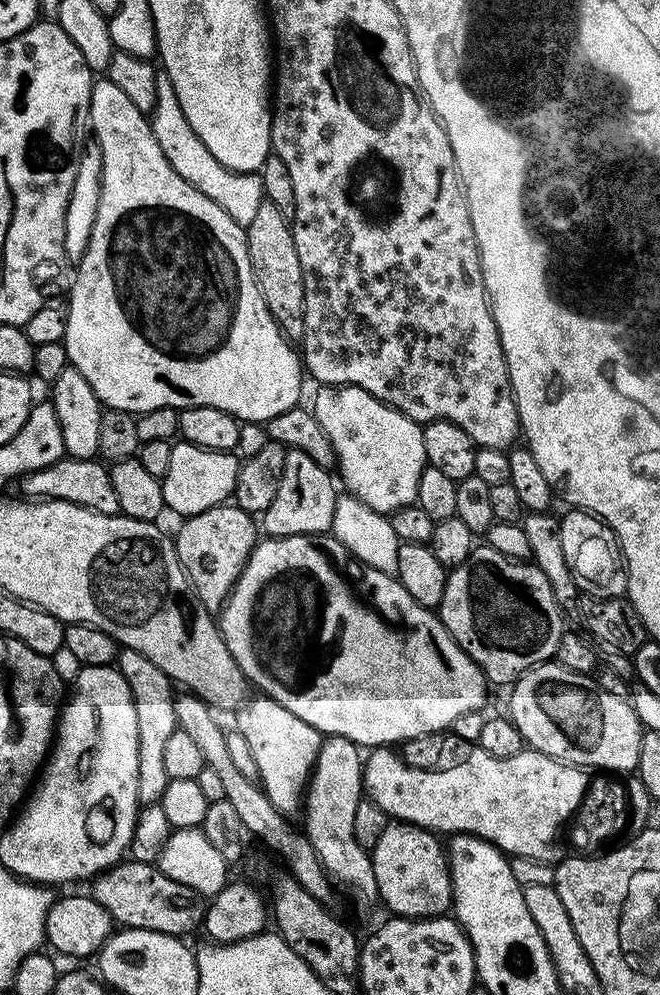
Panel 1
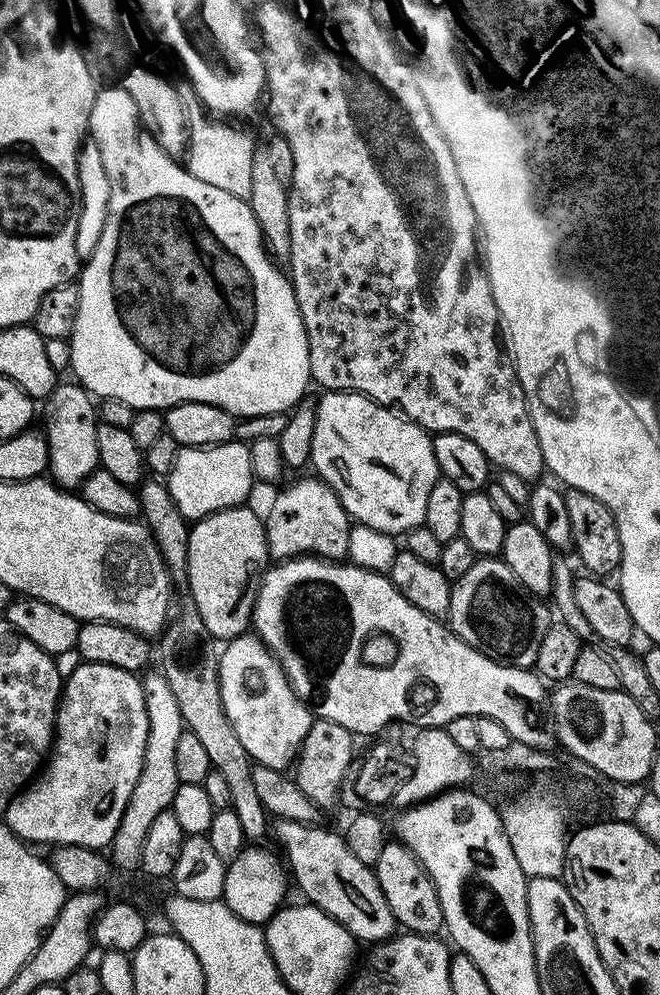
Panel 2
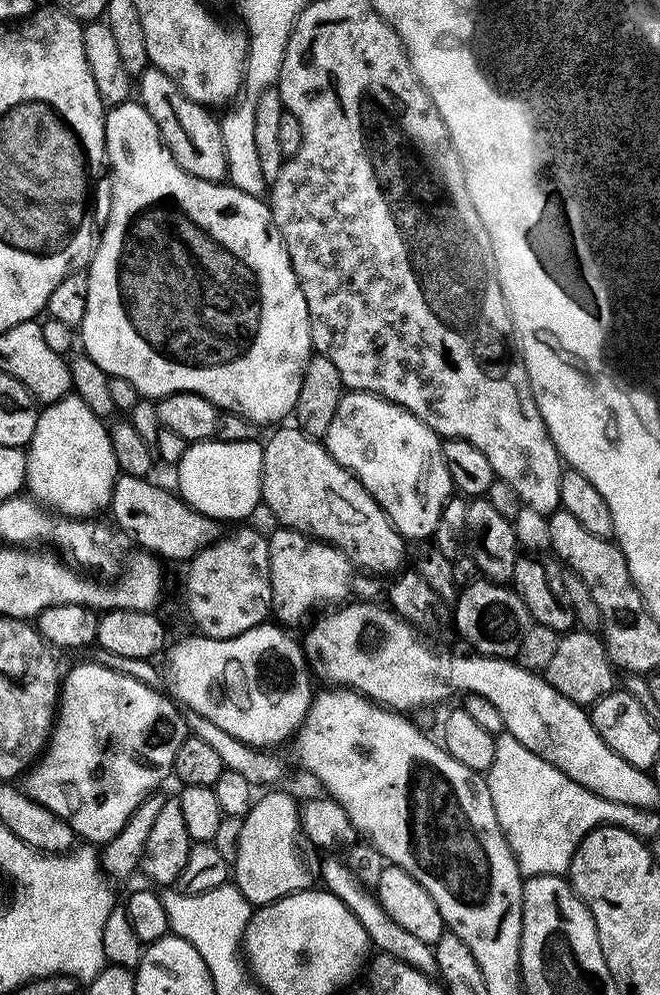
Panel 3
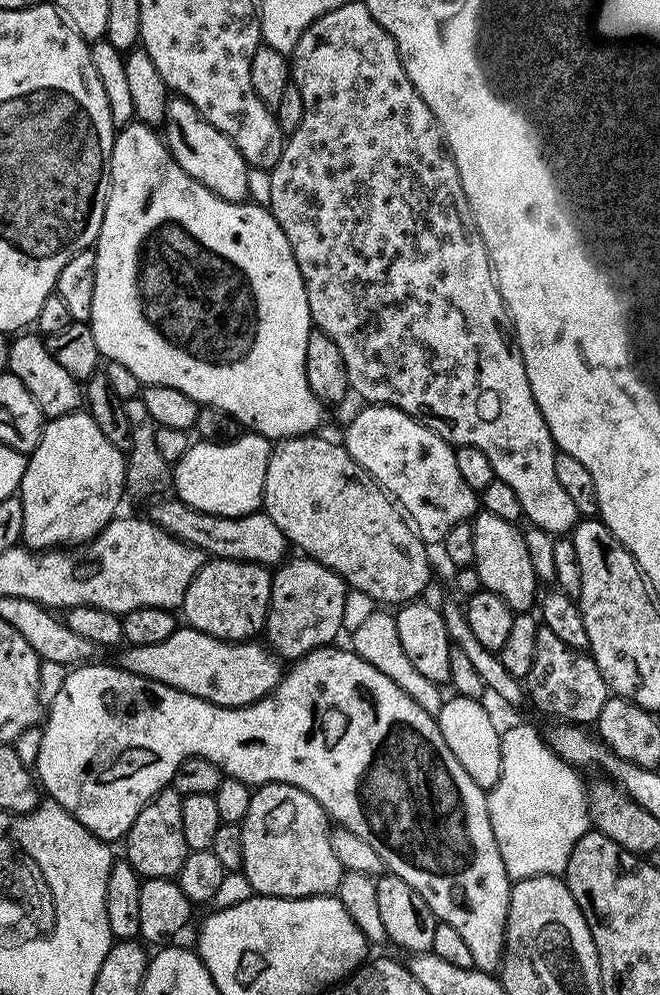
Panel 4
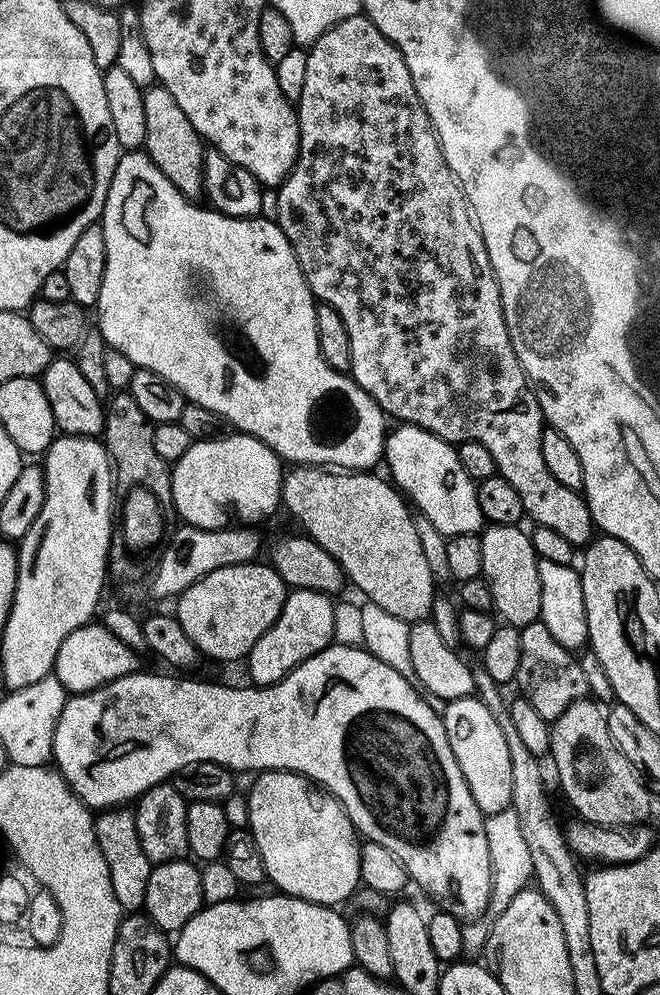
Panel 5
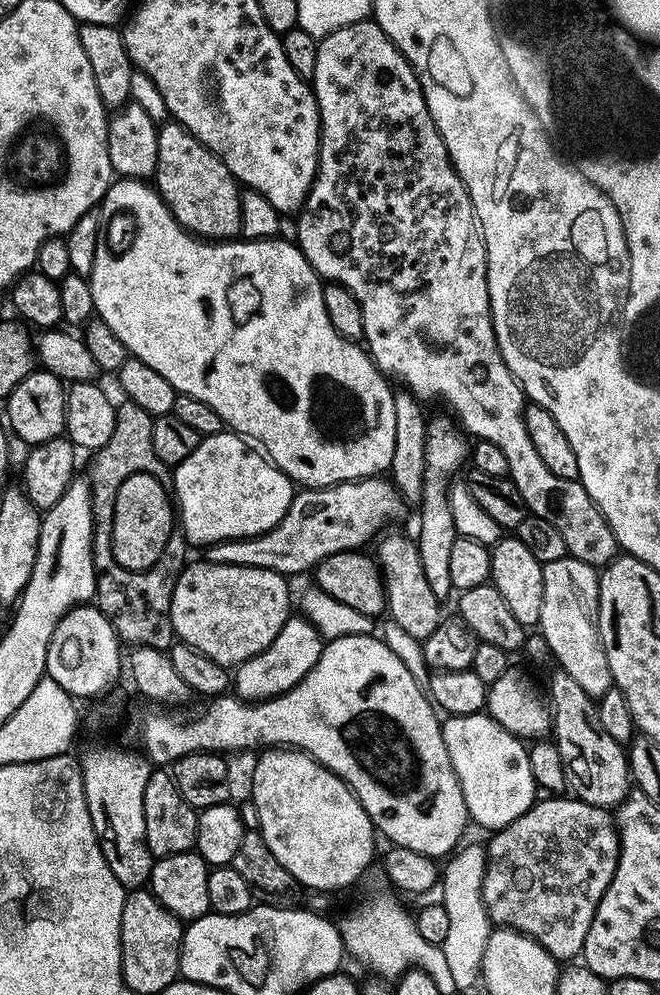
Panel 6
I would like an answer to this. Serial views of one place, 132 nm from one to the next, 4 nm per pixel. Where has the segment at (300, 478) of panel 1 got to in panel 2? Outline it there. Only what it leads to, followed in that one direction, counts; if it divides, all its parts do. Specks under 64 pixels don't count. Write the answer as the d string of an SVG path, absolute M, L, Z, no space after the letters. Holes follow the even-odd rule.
M315 474L286 485L273 498L263 521L268 554L273 561L291 560L293 556L318 556L322 560L340 562L347 557L353 521L338 494Z

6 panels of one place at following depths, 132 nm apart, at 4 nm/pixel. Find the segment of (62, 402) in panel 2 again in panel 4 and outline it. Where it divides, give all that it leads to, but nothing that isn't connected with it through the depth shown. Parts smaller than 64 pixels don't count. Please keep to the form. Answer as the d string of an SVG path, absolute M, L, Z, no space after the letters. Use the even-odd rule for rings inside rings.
M77 410L75 412L71 412L70 414L66 414L65 416L58 416L52 419L49 419L47 423L44 425L44 432L40 435L40 441L38 442L38 446L32 453L27 457L26 463L24 465L24 473L22 474L22 482L20 483L20 487L18 489L18 495L20 501L22 502L22 544L23 547L29 550L64 550L69 546L76 546L72 544L80 544L79 546L87 545L88 541L93 540L100 531L110 523L110 521L115 520L118 515L118 509L116 507L120 504L120 495L123 494L124 488L126 489L126 456L123 451L119 448L115 448L113 444L106 438L106 434L102 434L102 430L98 430L98 422L94 422L94 418L87 410Z

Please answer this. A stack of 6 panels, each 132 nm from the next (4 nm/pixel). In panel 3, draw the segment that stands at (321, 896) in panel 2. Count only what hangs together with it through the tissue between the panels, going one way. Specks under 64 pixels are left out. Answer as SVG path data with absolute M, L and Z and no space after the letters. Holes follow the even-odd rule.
M343 859L326 861L320 868L320 876L324 879L323 887L334 893L355 914L358 922L362 922L371 947L377 953L406 962L406 966L414 966L414 970L425 972L427 976L435 977L437 975L433 945L418 942L418 938L414 938L414 934L402 930L402 926L398 926L398 922L394 922L390 918L390 914L386 914L386 910L382 910L375 891L368 889L360 880L356 879L355 874L348 869L348 865Z

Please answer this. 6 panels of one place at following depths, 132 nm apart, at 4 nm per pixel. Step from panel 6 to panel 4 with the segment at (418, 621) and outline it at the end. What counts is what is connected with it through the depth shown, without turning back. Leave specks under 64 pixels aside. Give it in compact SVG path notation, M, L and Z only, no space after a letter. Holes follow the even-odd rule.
M309 434L307 436L291 436L285 440L278 440L272 444L272 453L270 454L270 462L266 466L266 486L264 487L264 502L262 510L270 518L274 518L278 530L282 530L282 534L286 534L289 545L293 549L301 548L303 555L309 560L316 560L322 566L326 566L330 570L334 570L348 585L353 593L361 592L364 596L369 596L372 600L377 600L377 605L399 606L408 604L411 600L423 597L424 587L428 584L428 579L432 576L432 568L428 565L428 552L423 540L417 534L416 529L406 519L405 513L394 503L391 496L372 479L368 473L362 470L362 466L358 466L358 462L354 462L354 458L350 458L348 451L344 449L343 443L327 440L321 434Z

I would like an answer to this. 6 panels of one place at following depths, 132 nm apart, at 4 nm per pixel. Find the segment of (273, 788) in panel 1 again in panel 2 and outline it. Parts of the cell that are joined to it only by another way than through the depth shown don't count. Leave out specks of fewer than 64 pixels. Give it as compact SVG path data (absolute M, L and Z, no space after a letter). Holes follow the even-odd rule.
M238 636L227 641L223 648L224 653L218 656L220 694L226 718L230 718L234 734L238 734L238 742L246 746L255 763L277 770L287 769L287 764L289 767L290 761L299 753L312 725L314 716L309 705L297 696L282 666L259 636Z

